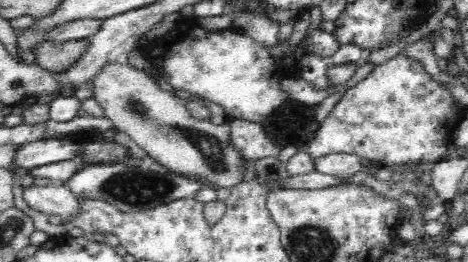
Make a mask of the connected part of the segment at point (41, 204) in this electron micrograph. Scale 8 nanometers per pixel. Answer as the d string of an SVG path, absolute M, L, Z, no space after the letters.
M63 184L61 186L31 185L23 190L25 202L33 210L50 216L61 216L61 223L68 227L68 218L78 213L79 199Z

